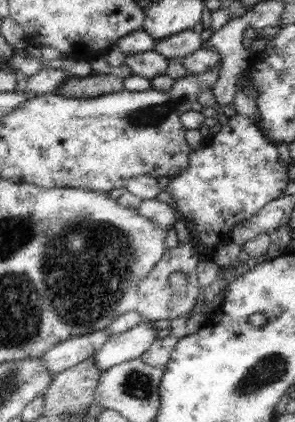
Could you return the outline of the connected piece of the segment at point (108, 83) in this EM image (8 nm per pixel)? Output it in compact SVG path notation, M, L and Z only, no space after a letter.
M93 74L84 78L71 77L58 86L59 93L65 97L81 99L109 95L123 91L123 78L114 75Z

